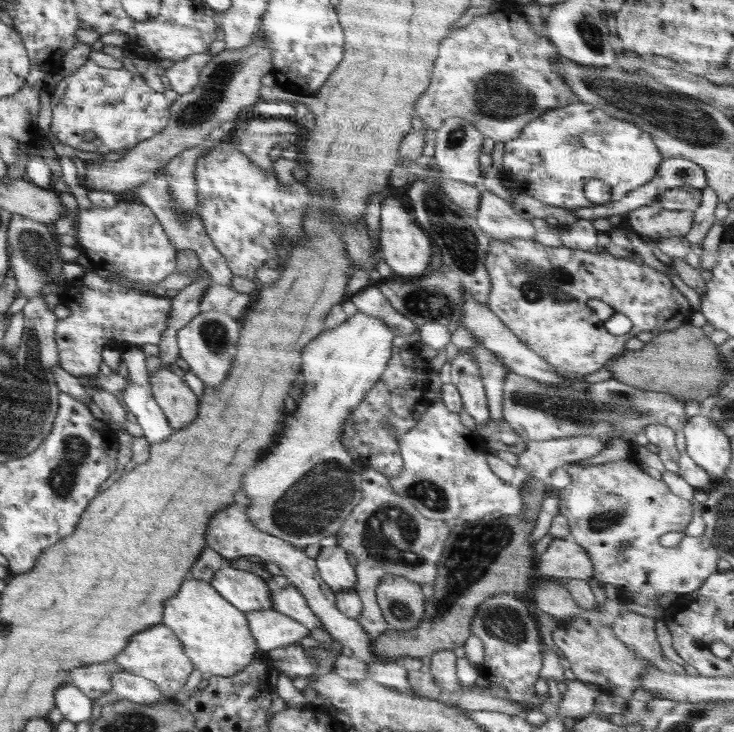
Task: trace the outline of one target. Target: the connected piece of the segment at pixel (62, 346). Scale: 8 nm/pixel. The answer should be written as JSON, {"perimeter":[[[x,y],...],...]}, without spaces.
{"perimeter":[[[96,271],[84,273],[80,278],[65,283],[63,291],[58,294],[61,304],[68,306],[71,310],[70,316],[60,319],[55,326],[53,334],[56,341],[56,350],[59,366],[66,372],[81,378],[89,374],[97,375],[102,364],[102,350],[114,340],[116,334],[130,334],[130,342],[134,345],[158,344],[161,341],[161,334],[166,330],[167,318],[171,311],[171,295],[155,295],[142,293],[138,290],[128,290],[117,282],[106,280],[98,276]]]}

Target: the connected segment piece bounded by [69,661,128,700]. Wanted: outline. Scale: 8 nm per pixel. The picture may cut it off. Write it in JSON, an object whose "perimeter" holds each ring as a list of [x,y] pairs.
{"perimeter":[[[112,661],[84,665],[80,668],[74,668],[74,670],[70,672],[69,682],[76,686],[76,688],[79,688],[86,696],[88,696],[88,698],[94,700],[111,691],[112,683],[110,681],[110,678],[112,678],[112,674],[116,674],[115,672],[120,671],[128,670],[123,670],[121,666],[118,666],[118,664]]]}

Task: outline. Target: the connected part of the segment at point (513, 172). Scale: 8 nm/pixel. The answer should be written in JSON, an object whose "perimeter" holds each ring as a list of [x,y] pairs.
{"perimeter":[[[577,101],[546,111],[529,122],[514,140],[506,142],[501,168],[515,185],[514,190],[546,205],[575,209],[595,206],[584,196],[587,180],[606,180],[612,188],[612,203],[616,203],[631,190],[646,184],[663,159],[647,132],[591,104]]]}

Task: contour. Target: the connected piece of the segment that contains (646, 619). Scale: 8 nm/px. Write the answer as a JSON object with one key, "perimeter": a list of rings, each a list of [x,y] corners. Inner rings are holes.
{"perimeter":[[[620,612],[612,623],[615,635],[636,655],[663,663],[663,653],[654,631],[655,618],[635,612]]]}

